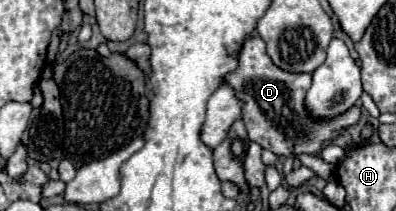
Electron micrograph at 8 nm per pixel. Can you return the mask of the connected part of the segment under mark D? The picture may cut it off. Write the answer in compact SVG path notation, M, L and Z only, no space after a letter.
M251 34L237 52L237 70L225 76L225 84L229 84L237 96L241 96L241 116L247 126L249 138L257 142L261 148L271 150L275 156L289 156L289 154L319 154L323 142L335 138L343 128L355 124L361 116L359 106L353 106L349 112L341 114L335 120L317 122L307 116L303 108L305 92L311 86L311 74L289 74L277 68L265 52L265 42Z

